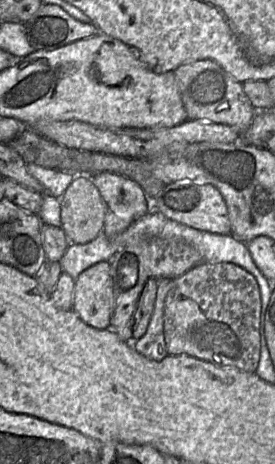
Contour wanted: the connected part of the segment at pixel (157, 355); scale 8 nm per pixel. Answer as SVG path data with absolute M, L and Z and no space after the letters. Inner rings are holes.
M158 279L154 309L147 331L143 337L131 343L138 353L153 361L161 361L169 355L164 338L163 315L165 299L170 288L171 280Z

